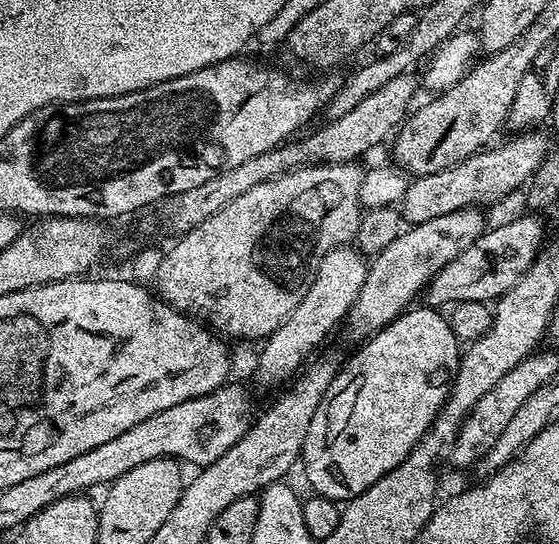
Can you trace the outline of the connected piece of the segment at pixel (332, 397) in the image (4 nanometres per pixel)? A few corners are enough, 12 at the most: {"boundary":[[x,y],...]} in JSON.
{"boundary":[[409,308],[314,411],[302,466],[347,503],[432,427],[460,366],[451,320]]}

